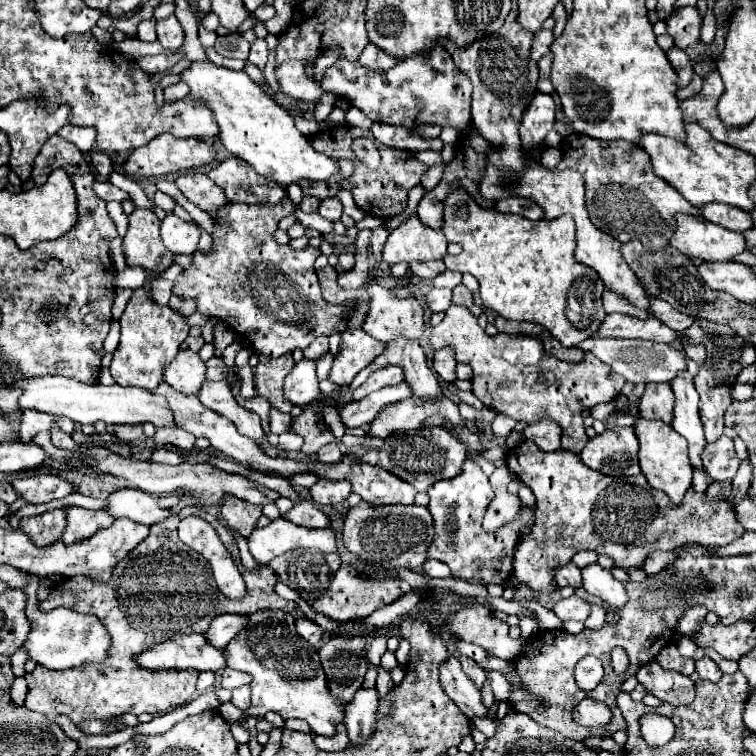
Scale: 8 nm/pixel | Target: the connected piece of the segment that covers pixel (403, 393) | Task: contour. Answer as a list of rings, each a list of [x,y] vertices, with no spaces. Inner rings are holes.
[[[400,382],[396,386],[386,386],[378,392],[368,394],[360,402],[350,402],[348,408],[344,408],[340,412],[340,418],[342,418],[346,428],[356,428],[356,426],[366,428],[368,422],[372,422],[372,418],[376,418],[376,414],[384,406],[388,406],[392,402],[398,402],[398,400],[404,400],[408,396],[410,396],[410,390],[408,390],[406,382]]]

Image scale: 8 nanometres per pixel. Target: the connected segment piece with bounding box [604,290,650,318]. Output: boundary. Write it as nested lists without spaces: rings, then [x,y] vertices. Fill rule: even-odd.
[[[608,290],[604,292],[604,308],[606,308],[606,312],[622,312],[622,314],[630,314],[636,318],[650,316],[650,314],[632,314],[632,310],[628,310],[628,304],[624,302],[624,298],[616,298],[616,294],[608,294]]]

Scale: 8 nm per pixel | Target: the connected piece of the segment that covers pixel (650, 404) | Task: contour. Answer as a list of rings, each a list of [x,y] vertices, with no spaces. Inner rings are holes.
[[[646,386],[640,398],[640,418],[644,420],[662,420],[664,424],[672,424],[674,412],[674,394],[670,386]]]

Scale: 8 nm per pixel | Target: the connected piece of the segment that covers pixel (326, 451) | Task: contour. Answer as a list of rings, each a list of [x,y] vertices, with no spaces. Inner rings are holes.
[[[326,444],[318,450],[318,462],[322,464],[334,464],[334,462],[340,462],[342,460],[342,452],[338,448],[338,444]]]

